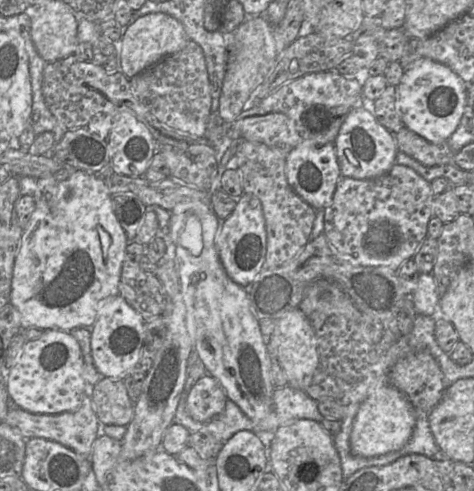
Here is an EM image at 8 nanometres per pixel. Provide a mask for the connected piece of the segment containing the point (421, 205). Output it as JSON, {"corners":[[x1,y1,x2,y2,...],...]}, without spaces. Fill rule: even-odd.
{"corners":[[397,163,387,173,372,179,361,180,342,176,331,204,323,209,323,233,335,253,350,263,397,270,406,260,413,258,423,240,428,236,428,223,434,216,434,197,427,180,412,168]]}

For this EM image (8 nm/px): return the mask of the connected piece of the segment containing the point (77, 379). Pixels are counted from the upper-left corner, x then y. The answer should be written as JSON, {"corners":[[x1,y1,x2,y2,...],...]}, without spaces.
{"corners":[[44,330,36,339,25,342,15,364,6,371,6,389,12,406,33,414,56,415,74,411,84,396,90,396,89,386,84,379,83,358,80,346,69,331]]}

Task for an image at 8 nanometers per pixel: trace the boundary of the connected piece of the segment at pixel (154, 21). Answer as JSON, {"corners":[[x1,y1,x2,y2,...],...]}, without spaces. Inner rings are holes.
{"corners":[[154,12,139,17,123,29,123,35,117,43,116,56,120,59,122,72,132,78,152,67,166,56,183,49,189,37,180,21,173,16]]}

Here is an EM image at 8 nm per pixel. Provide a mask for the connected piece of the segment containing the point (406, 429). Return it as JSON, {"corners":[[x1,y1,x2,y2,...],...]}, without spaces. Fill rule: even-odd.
{"corners":[[392,385,377,387,361,403,350,434,353,454,376,457,400,450,411,438,416,424,416,410,407,397]]}

